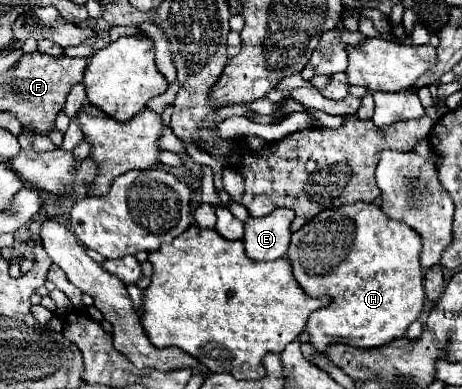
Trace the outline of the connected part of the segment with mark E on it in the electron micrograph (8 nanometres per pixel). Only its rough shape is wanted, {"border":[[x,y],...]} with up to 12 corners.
{"border":[[276,208],[248,218],[246,256],[256,262],[284,258],[294,212]]}

